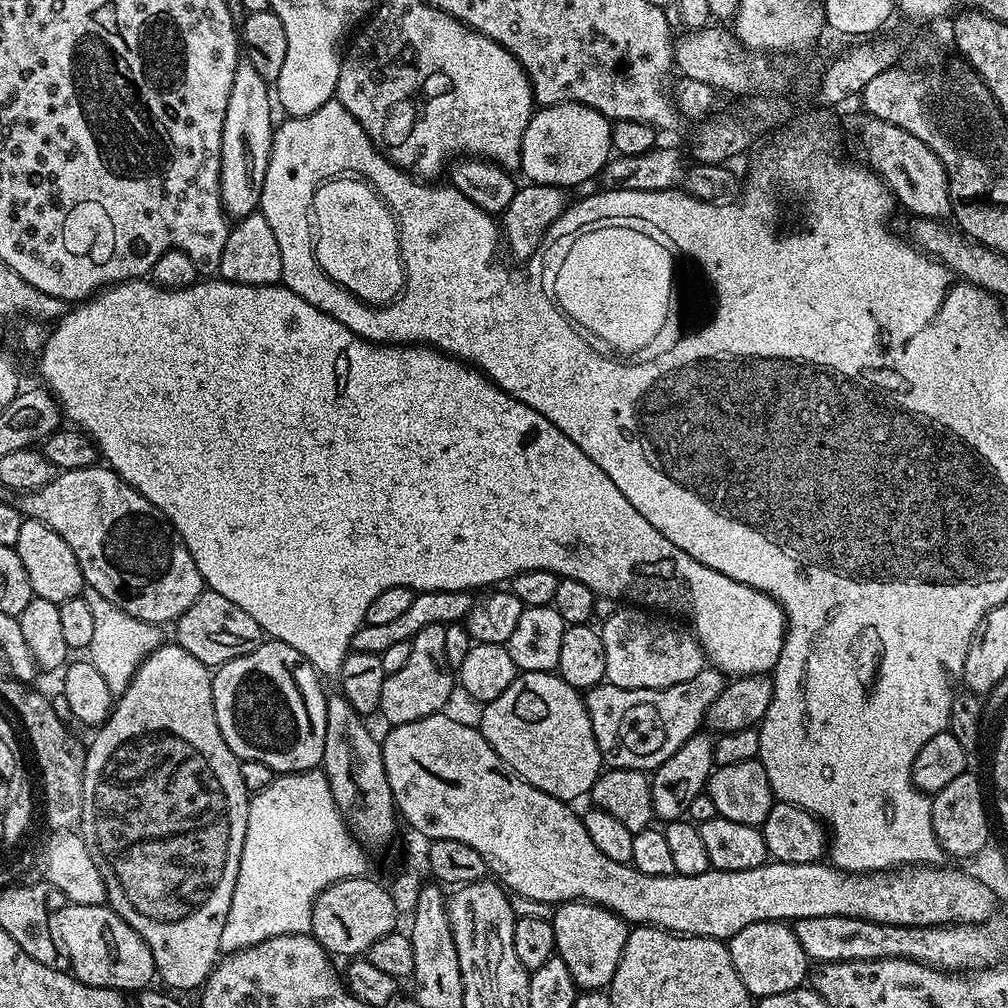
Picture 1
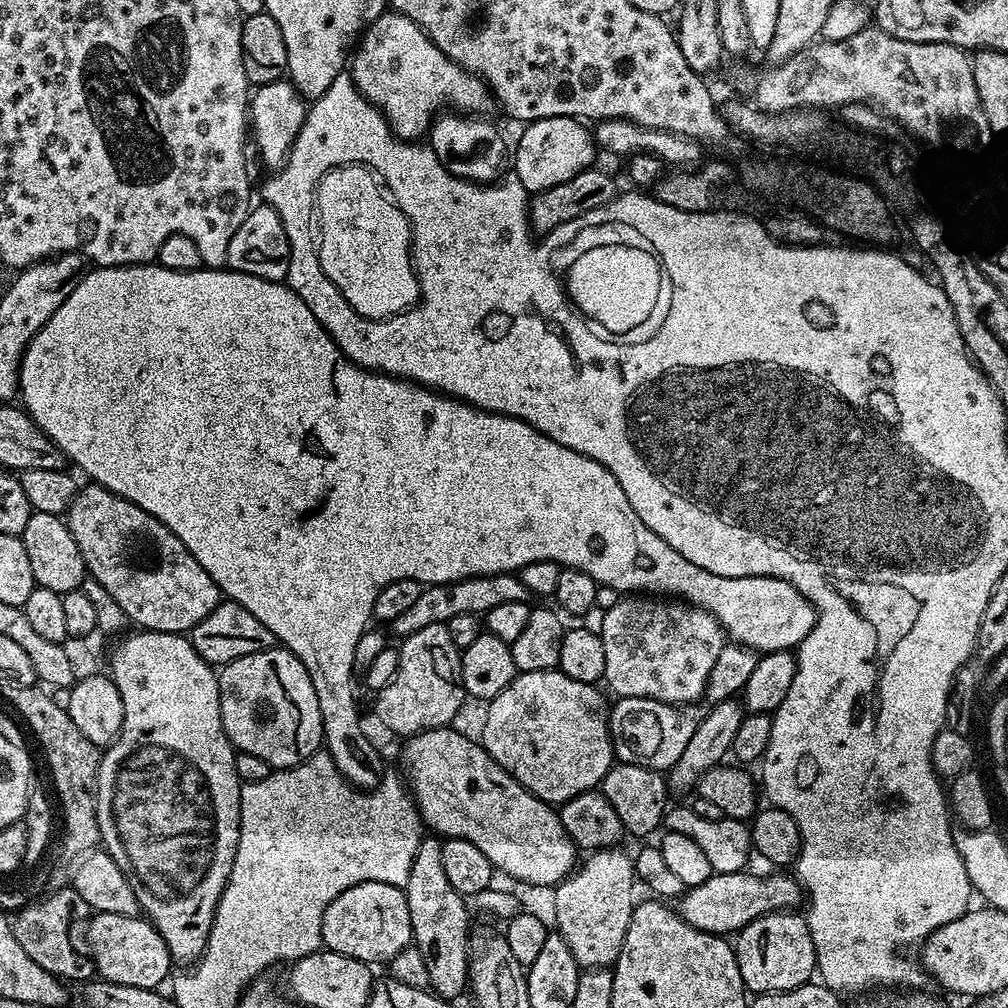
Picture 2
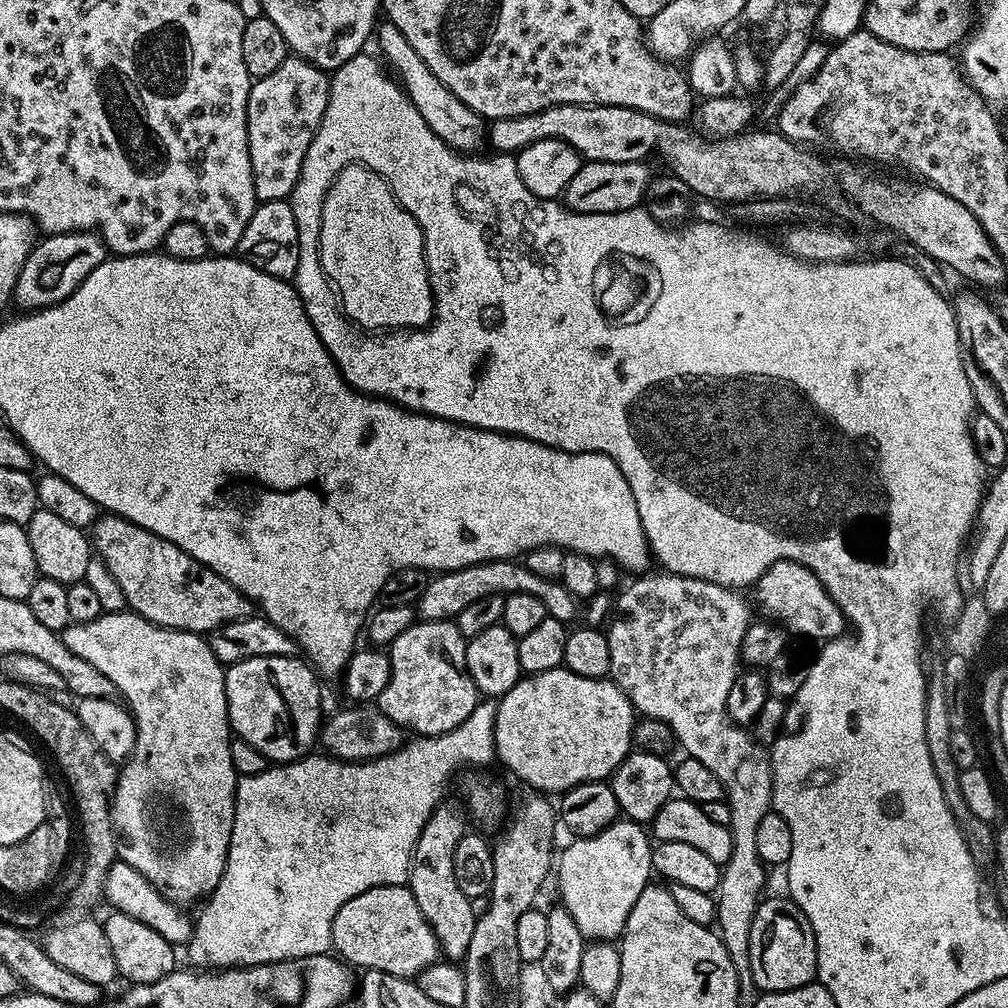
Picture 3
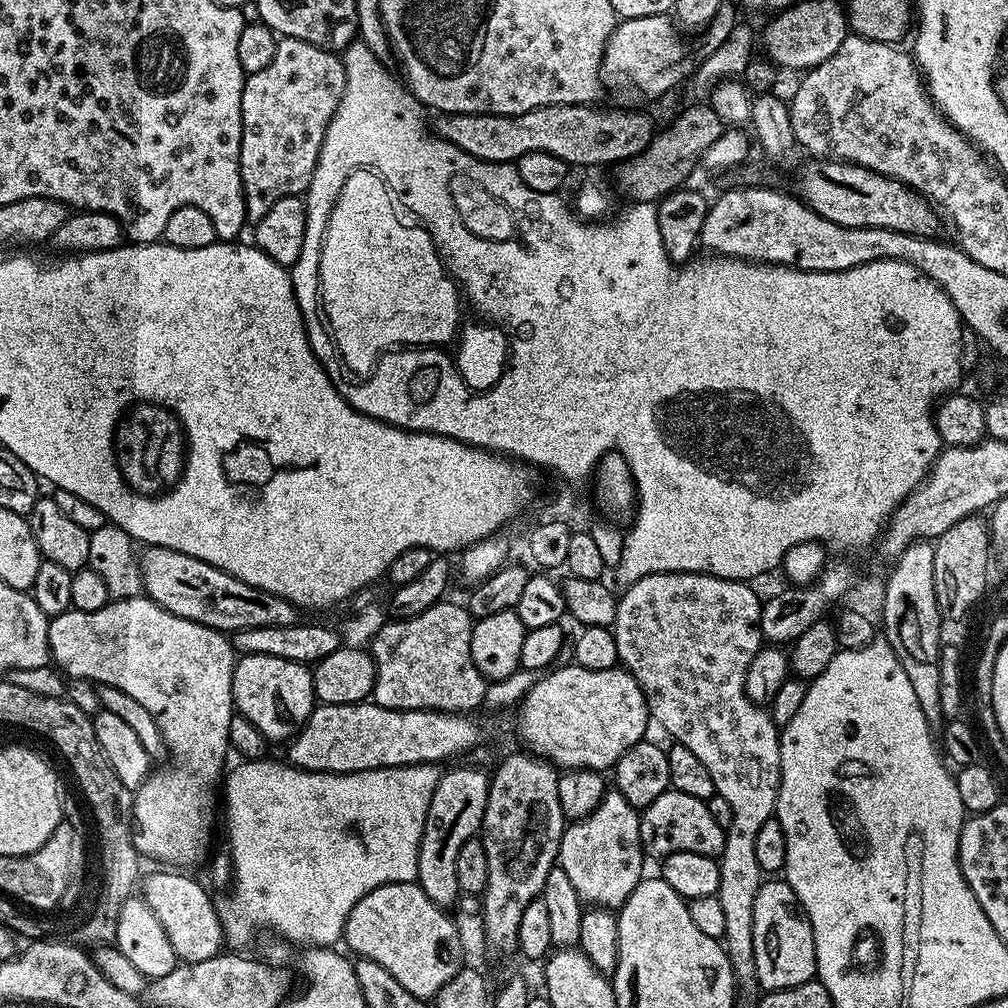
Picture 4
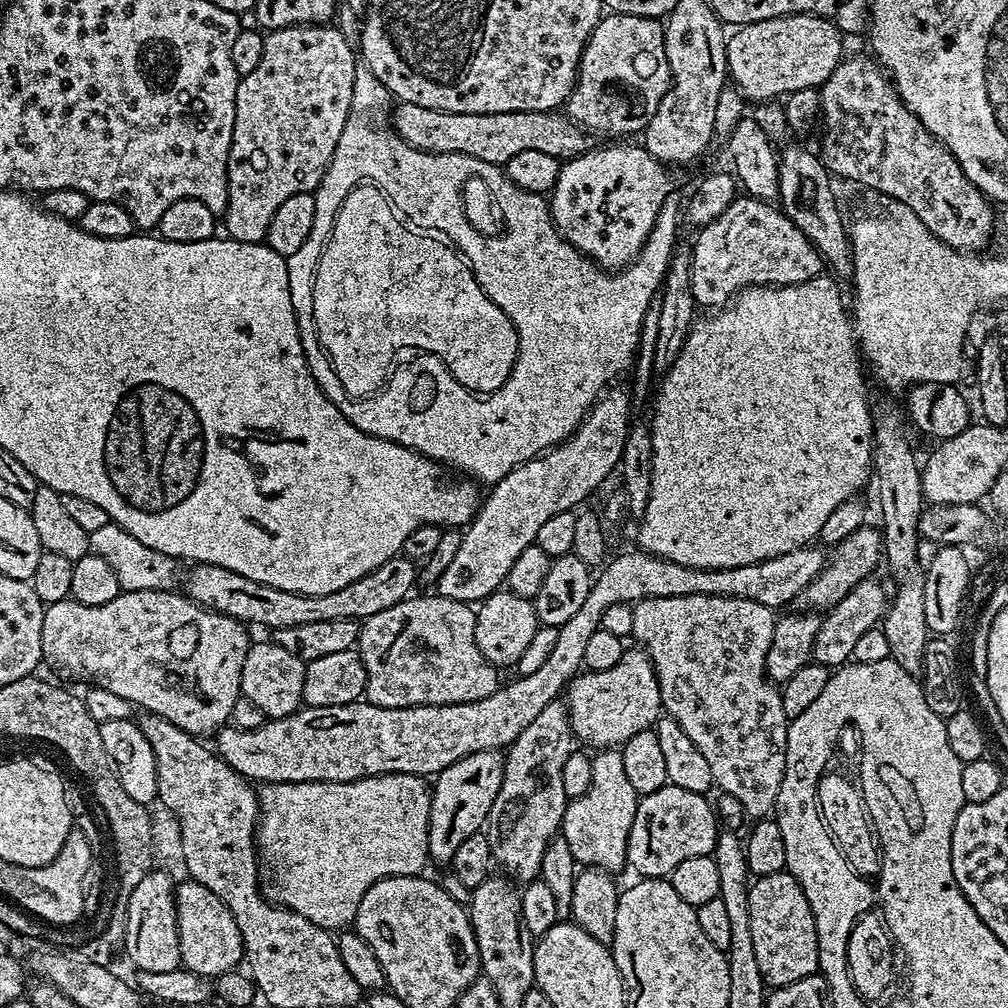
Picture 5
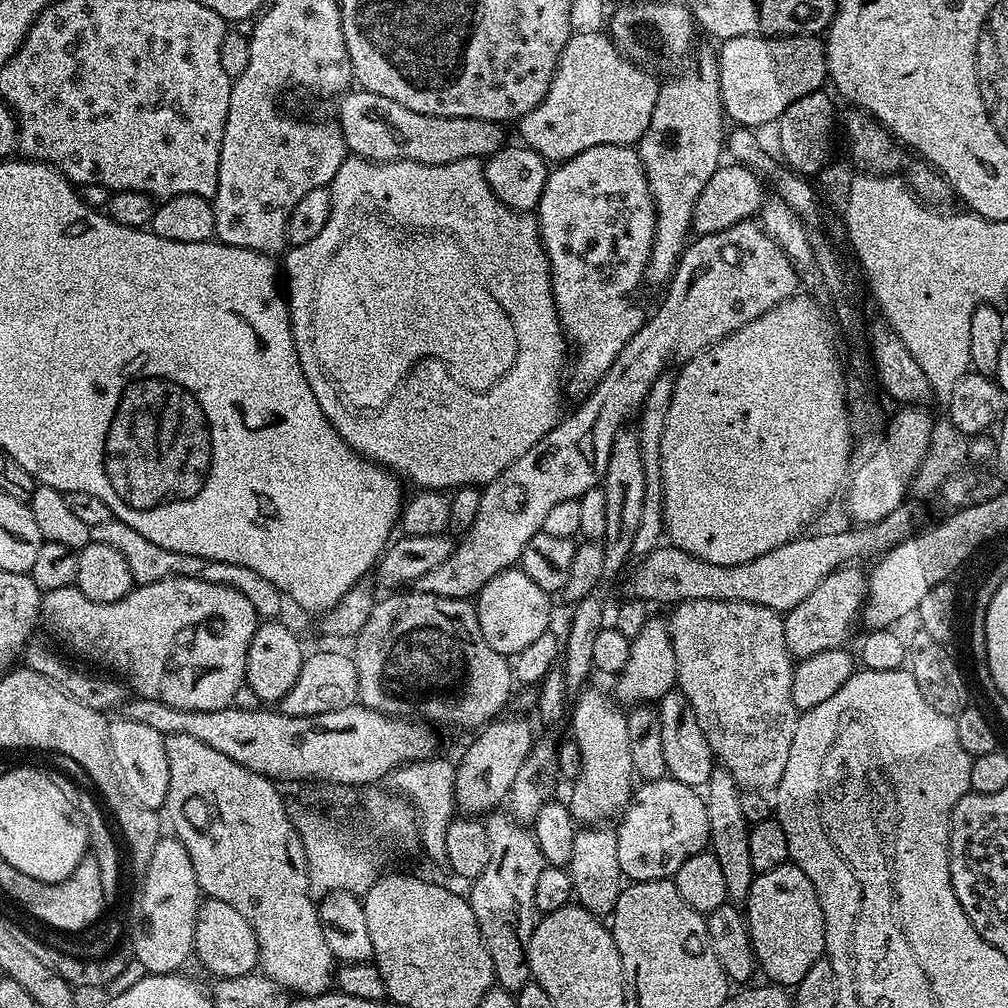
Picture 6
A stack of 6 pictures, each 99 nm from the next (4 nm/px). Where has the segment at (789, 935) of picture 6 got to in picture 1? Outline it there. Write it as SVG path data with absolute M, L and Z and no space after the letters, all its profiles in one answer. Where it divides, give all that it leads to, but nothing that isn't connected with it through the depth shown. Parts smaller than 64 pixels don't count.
M767 920L751 924L746 926L746 930L734 934L731 940L727 941L727 946L730 958L734 962L734 970L738 970L742 986L746 986L748 995L753 998L786 994L801 987L809 975L809 958L802 950L795 931L787 923Z

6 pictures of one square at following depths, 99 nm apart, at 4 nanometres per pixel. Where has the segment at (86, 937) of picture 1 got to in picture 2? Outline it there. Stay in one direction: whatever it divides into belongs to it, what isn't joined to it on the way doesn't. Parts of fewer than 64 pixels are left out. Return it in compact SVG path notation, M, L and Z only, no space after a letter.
M97 912L88 924L90 959L99 979L123 986L159 989L159 984L169 979L174 961L162 934L150 921L140 916L123 916Z

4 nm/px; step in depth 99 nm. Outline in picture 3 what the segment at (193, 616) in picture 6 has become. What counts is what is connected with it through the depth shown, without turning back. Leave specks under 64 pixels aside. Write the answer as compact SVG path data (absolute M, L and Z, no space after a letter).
M125 610L123 612L106 612L98 618L94 618L85 624L69 624L62 633L64 645L78 658L90 662L97 670L102 670L110 682L114 682L117 693L122 697L123 703L131 712L136 723L136 741L134 750L123 761L116 777L116 791L112 794L112 824L116 828L118 837L118 856L125 860L142 878L146 878L161 894L170 902L181 906L189 906L197 900L203 901L212 895L218 886L218 882L224 873L228 847L230 846L230 830L234 822L234 810L236 809L236 782L237 774L234 770L234 762L230 762L230 725L228 723L228 707L226 706L226 686L224 685L225 665L214 654L214 650L208 644L207 639L198 632L183 632L173 628L163 628L157 624L151 624L138 613Z

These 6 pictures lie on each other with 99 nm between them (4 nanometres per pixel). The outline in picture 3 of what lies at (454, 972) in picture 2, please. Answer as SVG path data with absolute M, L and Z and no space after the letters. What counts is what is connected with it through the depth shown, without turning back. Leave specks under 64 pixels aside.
M447 802L437 804L426 826L422 826L422 834L412 851L412 869L408 871L406 885L414 894L414 902L418 902L418 910L422 910L426 922L434 930L441 953L452 962L463 961L477 918L472 901L458 890L458 882L454 882L454 846L458 846L466 831L466 812L461 805L460 808Z

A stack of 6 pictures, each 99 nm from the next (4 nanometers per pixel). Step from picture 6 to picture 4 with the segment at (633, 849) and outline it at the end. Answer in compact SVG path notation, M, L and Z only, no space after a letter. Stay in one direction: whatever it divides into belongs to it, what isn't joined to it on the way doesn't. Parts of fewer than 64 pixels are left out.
M675 790L666 791L654 798L654 802L650 802L650 806L640 812L640 841L645 857L648 858L663 858L675 852L719 857L724 849L725 831L722 826L718 826L718 822L714 822L705 801L690 798L690 794Z

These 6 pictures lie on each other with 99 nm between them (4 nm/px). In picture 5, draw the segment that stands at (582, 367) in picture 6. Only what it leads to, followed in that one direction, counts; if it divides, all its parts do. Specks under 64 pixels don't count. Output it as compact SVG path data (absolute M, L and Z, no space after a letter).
M608 142L605 148L593 146L580 156L565 159L560 166L558 182L550 193L552 220L560 231L560 237L605 270L626 268L639 257L650 230L654 230L661 219L660 211L672 192L669 169L639 143L628 143L632 142Z

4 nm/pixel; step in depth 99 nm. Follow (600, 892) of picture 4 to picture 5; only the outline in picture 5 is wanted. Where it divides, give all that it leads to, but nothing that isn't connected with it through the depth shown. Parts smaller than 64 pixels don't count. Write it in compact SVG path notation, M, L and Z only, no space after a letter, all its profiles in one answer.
M597 751L592 756L590 788L586 790L586 794L571 797L564 811L562 835L566 838L566 846L570 846L570 854L574 854L574 858L581 865L603 868L604 871L613 874L619 873L619 868L628 864L628 839L630 826L634 826L637 803L638 797L634 786L630 786L626 778L626 769L620 751Z

